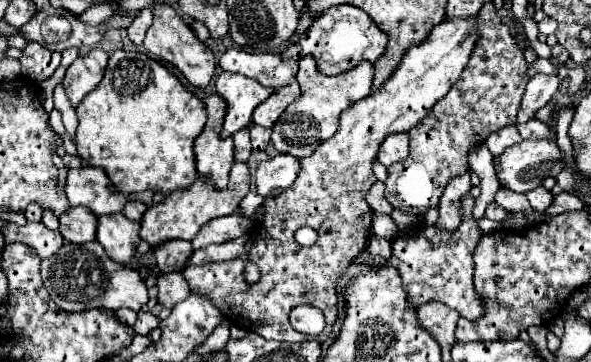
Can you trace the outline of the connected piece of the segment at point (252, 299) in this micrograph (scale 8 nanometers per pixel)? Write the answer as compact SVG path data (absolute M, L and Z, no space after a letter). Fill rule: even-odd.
M476 16L446 18L430 30L426 40L418 46L410 46L402 62L394 68L394 74L382 84L382 90L346 108L346 112L340 114L338 132L322 142L310 156L300 158L300 172L294 184L262 204L264 214L250 230L252 250L246 258L190 266L182 272L192 292L208 296L230 324L278 342L300 344L310 340L310 336L290 326L288 314L294 306L312 304L326 316L326 328L314 340L320 344L326 342L338 318L338 284L342 274L348 270L350 260L366 250L372 234L374 212L366 202L366 194L376 182L372 166L378 156L378 146L382 146L382 138L414 128L426 112L448 94L450 86L466 68L476 40ZM300 226L312 226L318 232L314 246L304 248L294 240L294 232ZM246 262L254 262L260 270L256 284L248 284L244 278Z

